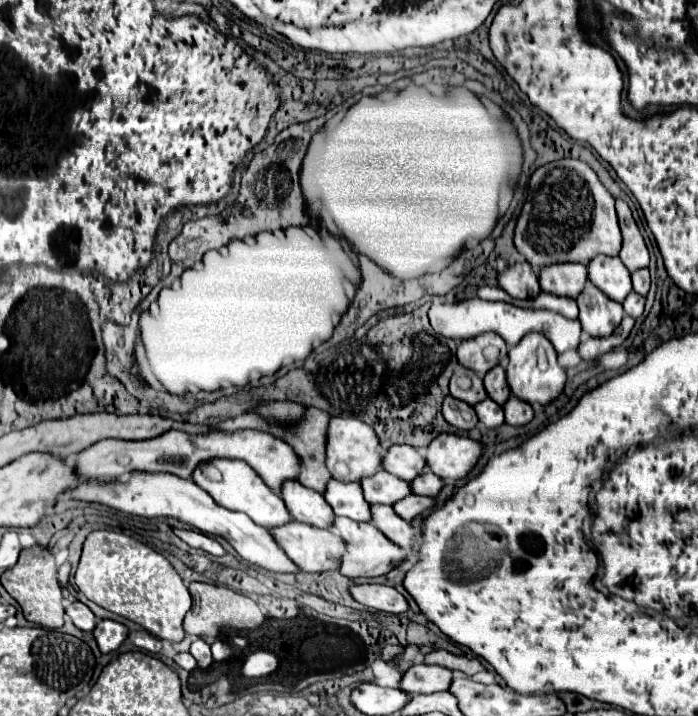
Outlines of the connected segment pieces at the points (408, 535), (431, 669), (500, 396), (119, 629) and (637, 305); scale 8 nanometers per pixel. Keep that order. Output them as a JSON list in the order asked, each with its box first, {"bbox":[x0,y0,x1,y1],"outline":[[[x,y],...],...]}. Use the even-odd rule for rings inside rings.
[{"bbox":[372,504,414,550],"outline":[[[374,504],[372,506],[372,524],[386,534],[392,542],[396,542],[398,546],[410,550],[414,544],[414,530],[412,524],[402,520],[392,506],[384,506],[384,504]]]},{"bbox":[400,664,454,694],"outline":[[[414,664],[402,678],[400,688],[410,694],[432,694],[440,690],[448,690],[452,684],[454,672],[444,666],[428,666]]]},{"bbox":[484,366,510,404],"outline":[[[496,366],[492,368],[486,376],[484,376],[484,388],[488,392],[488,396],[496,402],[496,404],[504,404],[510,396],[510,388],[508,388],[508,382],[506,382],[506,372],[502,366]]]},{"bbox":[94,620,128,654],"outline":[[[100,620],[94,628],[94,638],[104,654],[114,652],[128,636],[128,628],[116,620]]]},{"bbox":[622,292,644,318],"outline":[[[630,292],[630,294],[626,296],[626,300],[622,302],[622,306],[624,306],[624,312],[626,312],[628,316],[638,318],[638,316],[642,316],[642,312],[644,312],[644,296],[640,296],[640,294],[636,294],[636,292]]]}]

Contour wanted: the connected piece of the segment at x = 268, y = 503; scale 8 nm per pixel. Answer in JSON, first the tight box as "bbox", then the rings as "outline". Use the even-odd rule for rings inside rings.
{"bbox":[192,460,294,528],"outline":[[[212,460],[208,464],[202,464],[194,470],[192,474],[192,480],[202,488],[206,490],[214,500],[216,504],[228,508],[228,510],[238,510],[238,512],[244,512],[248,514],[256,524],[260,526],[266,526],[266,528],[278,528],[278,526],[284,526],[288,522],[294,522],[294,518],[290,516],[284,500],[272,492],[262,480],[260,476],[256,476],[256,472],[244,464],[242,460]]]}

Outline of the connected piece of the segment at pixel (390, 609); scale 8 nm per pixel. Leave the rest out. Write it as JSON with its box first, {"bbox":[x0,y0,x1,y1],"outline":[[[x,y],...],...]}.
{"bbox":[350,584,408,614],"outline":[[[352,584],[350,594],[354,596],[356,602],[360,602],[372,610],[380,610],[380,612],[388,612],[388,614],[402,614],[408,610],[406,598],[392,586]]]}

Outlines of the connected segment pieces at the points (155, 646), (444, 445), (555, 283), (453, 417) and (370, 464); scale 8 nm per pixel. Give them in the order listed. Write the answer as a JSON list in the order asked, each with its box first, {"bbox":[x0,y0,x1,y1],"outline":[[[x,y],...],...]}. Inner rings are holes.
[{"bbox":[130,630,162,654],"outline":[[[136,630],[136,632],[130,632],[130,640],[144,652],[148,654],[158,654],[162,650],[162,640],[154,638],[152,634],[148,634],[146,630]]]},{"bbox":[428,434,484,480],"outline":[[[442,434],[428,446],[428,470],[442,480],[462,480],[478,464],[484,446],[472,438]]]},{"bbox":[540,264,588,298],"outline":[[[552,264],[540,272],[542,292],[576,298],[588,280],[588,272],[582,264]]]},{"bbox":[442,396,478,430],"outline":[[[452,396],[444,398],[442,414],[444,414],[446,422],[452,424],[458,430],[472,430],[476,426],[476,422],[478,422],[474,408],[470,404],[466,404],[466,402],[460,402],[460,400],[452,398]]]},{"bbox":[326,418,382,482],"outline":[[[332,418],[330,428],[328,428],[326,464],[332,476],[340,482],[358,482],[362,478],[374,476],[382,468],[380,440],[374,428],[356,418]]]}]

